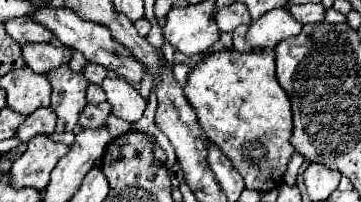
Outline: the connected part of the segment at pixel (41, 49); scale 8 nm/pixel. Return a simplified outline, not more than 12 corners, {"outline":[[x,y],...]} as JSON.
{"outline":[[27,43],[23,57],[35,73],[67,65],[73,51],[57,43]]}

